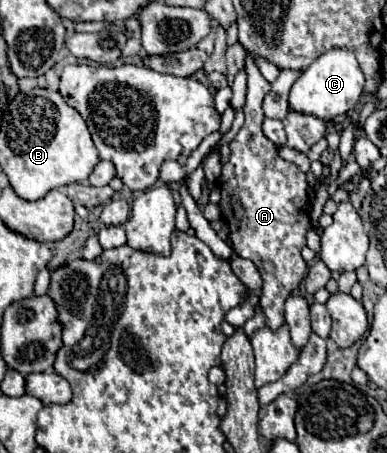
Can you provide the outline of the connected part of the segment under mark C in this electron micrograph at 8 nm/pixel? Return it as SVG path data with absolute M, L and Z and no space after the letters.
M330 49L322 53L292 85L288 107L296 113L314 115L322 121L332 121L336 115L344 115L356 107L364 91L364 75L356 57L346 49Z

